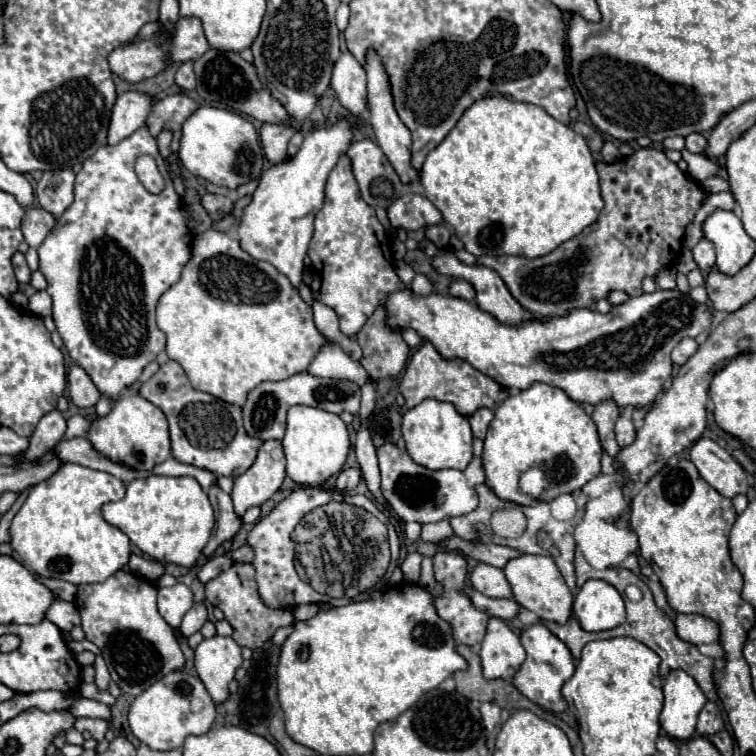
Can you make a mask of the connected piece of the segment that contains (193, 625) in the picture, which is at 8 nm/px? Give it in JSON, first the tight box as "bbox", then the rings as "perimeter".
{"bbox":[180,603,208,637],"perimeter":[[[194,603],[192,609],[190,609],[190,611],[184,615],[184,619],[182,619],[180,633],[182,633],[184,637],[194,635],[196,631],[202,629],[202,625],[206,623],[206,619],[208,619],[208,615],[206,615],[206,607],[204,607],[202,603]]]}

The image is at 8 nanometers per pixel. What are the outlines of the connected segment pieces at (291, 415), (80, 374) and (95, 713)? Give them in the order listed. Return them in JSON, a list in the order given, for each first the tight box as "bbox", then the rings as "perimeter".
[{"bbox":[282,405,350,487],"perimeter":[[[294,405],[288,409],[288,425],[286,435],[282,439],[286,453],[286,473],[298,485],[318,487],[326,483],[332,475],[336,475],[346,463],[350,451],[350,437],[346,423],[328,411],[320,411],[318,407]]]},{"bbox":[68,365,100,409],"perimeter":[[[72,365],[68,371],[68,393],[76,407],[90,409],[100,399],[100,391],[80,365]]]},{"bbox":[70,699,110,719],"perimeter":[[[78,699],[72,707],[70,713],[74,717],[100,717],[100,719],[110,719],[110,707],[92,699]]]}]

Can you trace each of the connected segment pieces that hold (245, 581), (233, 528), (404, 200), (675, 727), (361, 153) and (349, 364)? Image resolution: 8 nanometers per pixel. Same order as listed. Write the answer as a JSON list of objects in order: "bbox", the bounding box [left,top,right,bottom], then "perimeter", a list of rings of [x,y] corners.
[{"bbox":[206,563,294,649],"perimeter":[[[240,563],[240,565],[232,565],[228,571],[220,573],[216,579],[206,583],[206,599],[218,607],[226,621],[232,625],[234,633],[232,639],[240,645],[240,647],[250,647],[250,649],[260,649],[278,627],[286,627],[294,621],[292,611],[288,609],[270,609],[262,603],[258,589],[256,589],[256,581],[254,581],[254,567],[250,563]]]},{"bbox":[204,485,240,557],"perimeter":[[[212,485],[208,489],[208,497],[210,497],[210,503],[214,507],[214,515],[216,515],[216,525],[212,529],[212,535],[210,535],[210,541],[204,549],[204,555],[210,557],[214,555],[214,551],[228,539],[234,537],[234,533],[240,529],[240,517],[234,513],[234,507],[232,507],[232,499],[228,493],[224,493],[218,485]]]},{"bbox":[388,193,444,231],"perimeter":[[[406,193],[392,207],[388,207],[388,219],[392,227],[400,227],[406,231],[418,231],[428,225],[444,225],[442,213],[418,193]]]},{"bbox":[660,669,706,741],"perimeter":[[[676,669],[664,679],[664,709],[660,713],[660,725],[668,737],[686,741],[696,733],[698,713],[706,703],[706,695],[700,691],[696,681]]]},{"bbox":[346,139,402,201],"perimeter":[[[370,139],[352,143],[346,155],[350,157],[352,173],[360,185],[360,193],[362,193],[364,201],[370,197],[372,181],[378,177],[386,177],[394,185],[396,191],[402,191],[402,181],[396,175],[394,167],[388,163],[388,159],[380,151],[380,147],[376,143],[372,143]]]},{"bbox":[306,343,368,385],"perimeter":[[[324,343],[306,371],[316,377],[354,381],[358,385],[364,385],[368,381],[368,373],[364,371],[364,367],[348,353],[344,353],[342,347],[336,343]]]}]

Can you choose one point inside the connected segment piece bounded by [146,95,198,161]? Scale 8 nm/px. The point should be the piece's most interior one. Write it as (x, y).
(169, 113)

